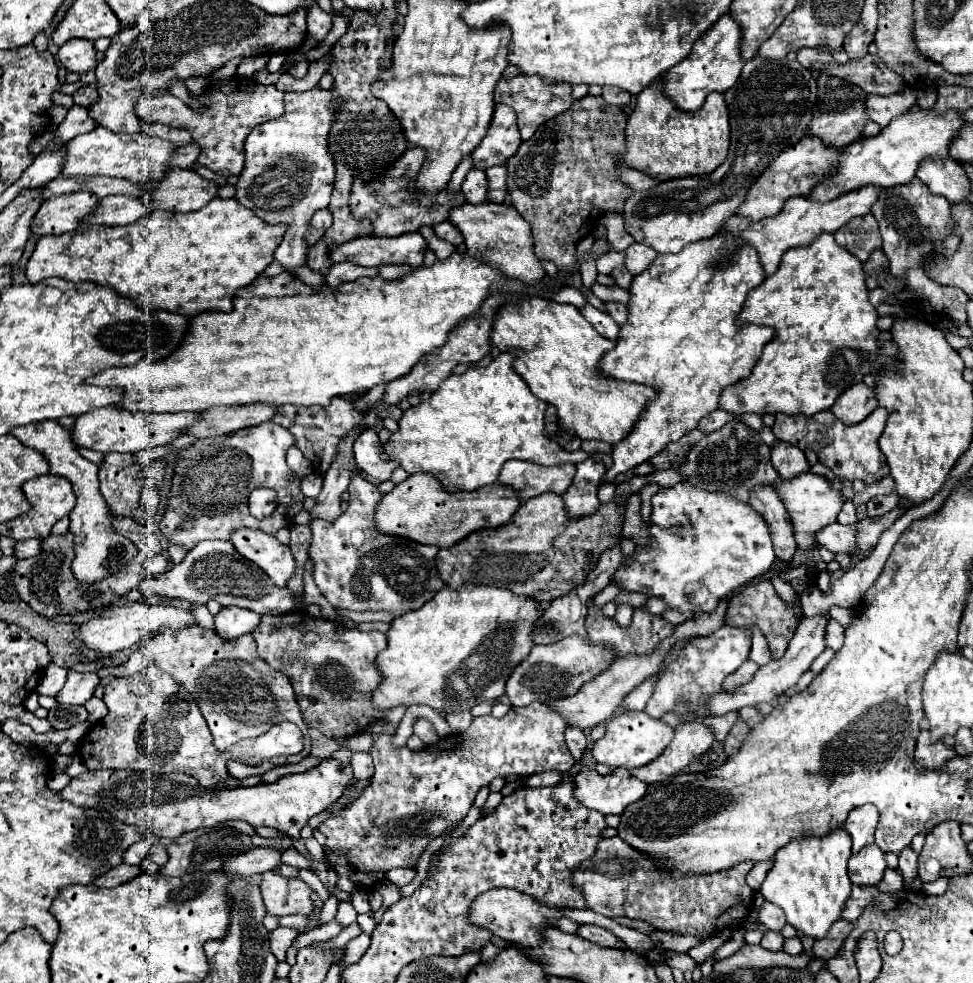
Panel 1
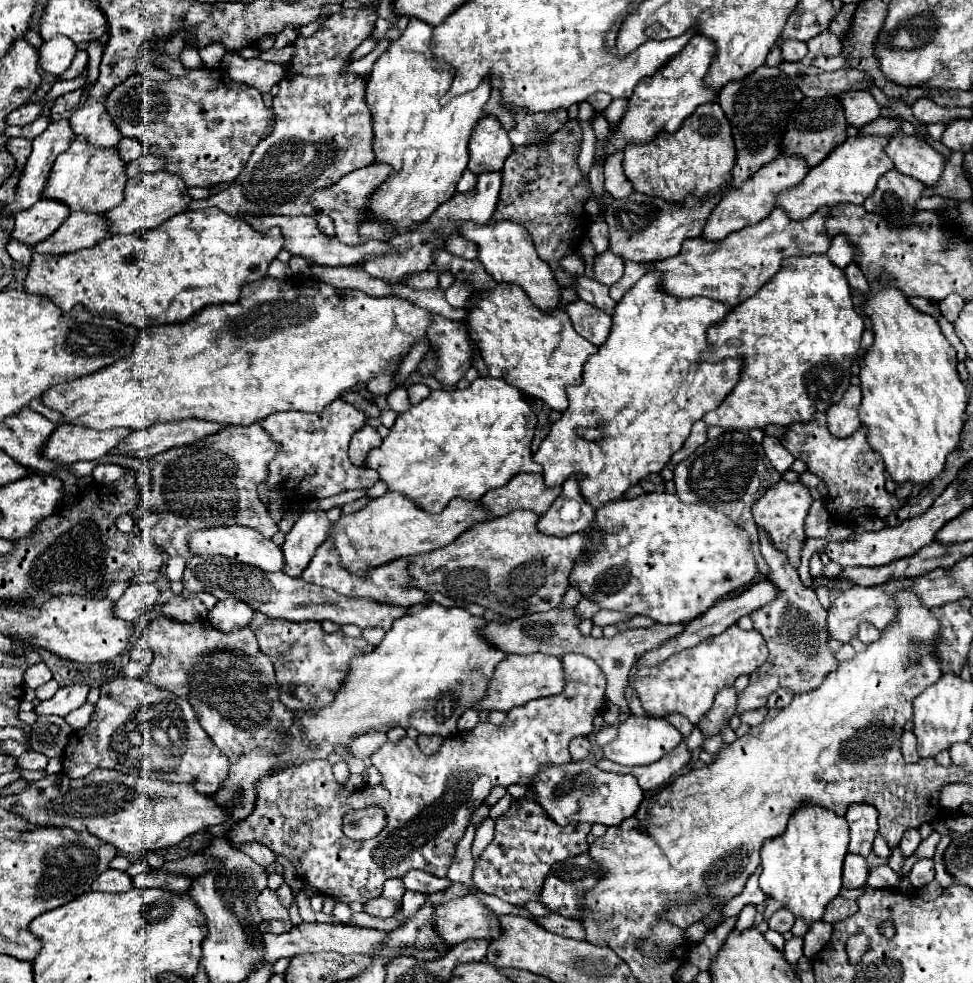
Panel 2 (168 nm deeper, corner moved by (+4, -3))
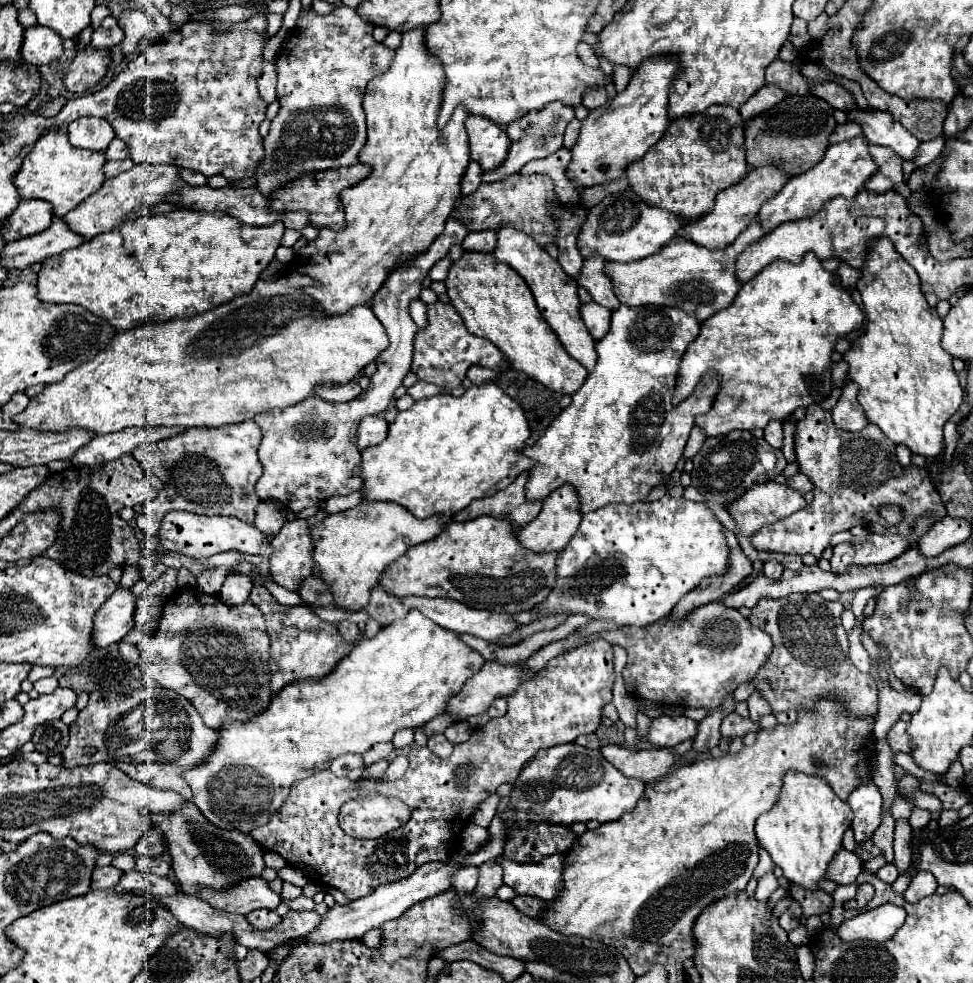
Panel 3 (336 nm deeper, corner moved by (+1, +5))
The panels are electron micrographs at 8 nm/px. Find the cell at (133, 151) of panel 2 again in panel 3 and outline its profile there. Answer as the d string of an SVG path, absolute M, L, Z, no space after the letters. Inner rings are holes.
M113 139L111 145L105 151L107 159L127 159L129 157L129 149L125 147L125 143L121 139Z

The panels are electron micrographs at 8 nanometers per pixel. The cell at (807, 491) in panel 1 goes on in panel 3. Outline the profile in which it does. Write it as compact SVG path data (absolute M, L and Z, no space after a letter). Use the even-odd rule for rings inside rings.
M769 481L769 483L761 483L761 485L757 485L757 487L751 487L749 491L745 491L745 495L741 495L741 499L737 499L737 503L729 503L729 507L725 507L727 509L727 513L733 517L733 521L735 521L735 525L737 525L737 539L739 539L739 543L741 543L741 549L743 549L743 553L751 559L751 561L755 561L755 559L761 559L761 561L779 561L783 567L787 567L787 569L795 569L795 571L799 571L801 567L803 567L803 561L801 561L801 555L785 555L785 553L759 553L759 551L753 551L753 547L749 545L749 539L751 539L751 535L759 529L759 527L763 527L763 525L769 525L769 523L775 523L775 521L779 521L779 519L785 519L785 517L789 517L789 515L793 515L795 511L799 511L799 509L803 509L807 503L805 503L805 499L803 499L803 495L801 493L797 493L797 491L793 491L791 487L787 487L785 483L775 483L775 481Z

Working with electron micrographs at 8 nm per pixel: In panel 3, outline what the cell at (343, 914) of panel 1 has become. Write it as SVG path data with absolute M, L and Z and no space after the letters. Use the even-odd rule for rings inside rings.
M304 895L294 900L283 899L282 901L284 901L290 909L295 911L313 911L316 904L312 898L308 898Z

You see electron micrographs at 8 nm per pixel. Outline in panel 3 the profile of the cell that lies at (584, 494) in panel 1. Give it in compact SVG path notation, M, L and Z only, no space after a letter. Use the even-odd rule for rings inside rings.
M565 485L565 487L559 487L557 491L553 491L543 501L541 513L529 525L525 525L517 533L517 541L525 549L529 549L529 551L537 551L537 553L559 553L569 543L569 539L573 537L573 533L577 531L579 521L581 521L581 513L579 513L577 493L575 493L575 489L571 485L569 487Z

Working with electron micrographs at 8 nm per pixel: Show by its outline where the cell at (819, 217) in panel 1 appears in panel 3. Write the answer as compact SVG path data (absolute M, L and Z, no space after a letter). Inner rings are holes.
M753 221L737 239L733 245L729 245L725 251L709 251L705 247L699 247L695 243L689 243L687 239L671 239L667 247L663 247L657 255L649 255L641 261L633 263L605 263L605 275L613 283L613 293L623 305L639 307L639 305L659 305L659 307L681 307L683 311L689 311L697 315L699 321L705 321L713 313L727 309L741 283L735 277L735 259L737 255L757 239L761 239L761 225Z

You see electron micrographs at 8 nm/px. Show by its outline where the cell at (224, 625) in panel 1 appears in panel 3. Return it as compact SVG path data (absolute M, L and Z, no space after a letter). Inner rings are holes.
M231 571L221 587L221 601L235 607L249 599L249 593L253 589L253 581L249 581L249 575L237 575L237 571Z

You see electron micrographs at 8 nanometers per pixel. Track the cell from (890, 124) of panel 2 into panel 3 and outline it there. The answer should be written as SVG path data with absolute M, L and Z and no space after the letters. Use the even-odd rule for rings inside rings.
M843 123L843 125L837 127L837 131L833 133L833 137L829 137L829 143L835 145L835 143L849 141L849 139L853 139L853 137L861 137L861 135L863 135L863 131L861 131L859 125L855 125L855 123Z

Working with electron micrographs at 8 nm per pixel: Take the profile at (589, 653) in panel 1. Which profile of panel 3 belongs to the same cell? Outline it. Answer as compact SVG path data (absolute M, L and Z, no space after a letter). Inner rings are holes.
M489 661L473 675L453 699L449 699L447 715L453 721L467 721L471 715L481 715L497 697L509 697L521 683L523 665L501 665Z

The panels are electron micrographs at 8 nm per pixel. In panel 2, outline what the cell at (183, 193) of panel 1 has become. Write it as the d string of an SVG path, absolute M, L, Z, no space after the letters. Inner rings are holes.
M156 171L156 173L142 173L138 177L132 177L126 183L124 201L110 209L106 215L112 221L110 233L134 233L140 229L152 229L162 225L166 219L182 213L190 205L190 195L186 193L186 185L178 175L172 175L168 171Z

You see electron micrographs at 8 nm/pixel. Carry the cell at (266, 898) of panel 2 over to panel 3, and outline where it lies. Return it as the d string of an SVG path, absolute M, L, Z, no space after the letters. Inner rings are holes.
M261 877L245 879L237 883L237 887L229 887L229 891L201 891L199 899L211 903L219 911L231 911L247 915L255 909L275 909L281 903L281 897L269 889L269 885Z

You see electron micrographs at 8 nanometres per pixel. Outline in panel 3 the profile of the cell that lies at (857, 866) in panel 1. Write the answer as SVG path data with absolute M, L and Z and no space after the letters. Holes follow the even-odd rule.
M841 849L829 863L829 875L825 875L829 881L835 881L837 885L849 885L857 879L857 875L863 871L863 865L859 857L853 851Z

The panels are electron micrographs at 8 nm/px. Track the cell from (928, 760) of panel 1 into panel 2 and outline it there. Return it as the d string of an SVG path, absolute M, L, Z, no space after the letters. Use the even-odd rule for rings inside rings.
M906 731L902 735L902 747L900 749L902 749L902 755L906 761L910 761L910 763L920 761L920 755L916 751L916 735L912 731Z

